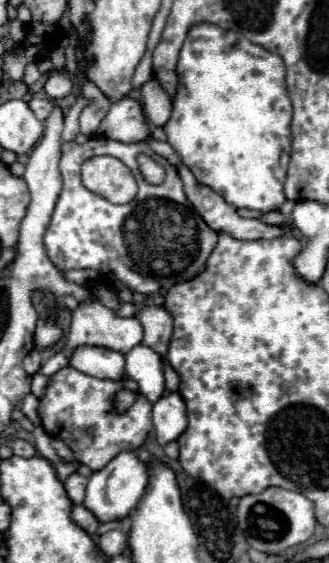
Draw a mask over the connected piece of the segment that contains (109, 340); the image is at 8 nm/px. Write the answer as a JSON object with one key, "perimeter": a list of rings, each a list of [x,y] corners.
{"perimeter":[[[81,301],[77,309],[71,311],[71,315],[73,319],[67,345],[101,345],[127,353],[129,349],[133,349],[133,345],[139,345],[143,341],[143,325],[135,317],[119,317],[113,309],[95,301]]]}

